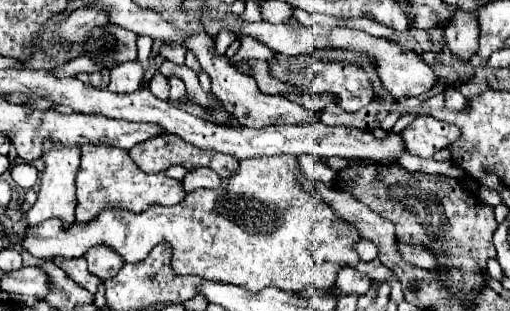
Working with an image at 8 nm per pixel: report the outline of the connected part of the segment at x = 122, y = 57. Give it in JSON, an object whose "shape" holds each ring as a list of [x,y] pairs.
{"shape":[[[110,22],[94,28],[84,46],[82,54],[90,56],[98,64],[104,64],[108,70],[136,60],[136,34]]]}

